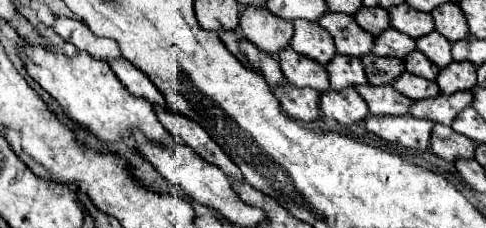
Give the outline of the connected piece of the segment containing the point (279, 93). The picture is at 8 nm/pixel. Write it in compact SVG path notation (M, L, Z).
M291 83L275 87L275 97L281 101L281 109L295 119L315 121L321 117L319 111L319 93L315 89L299 89Z

